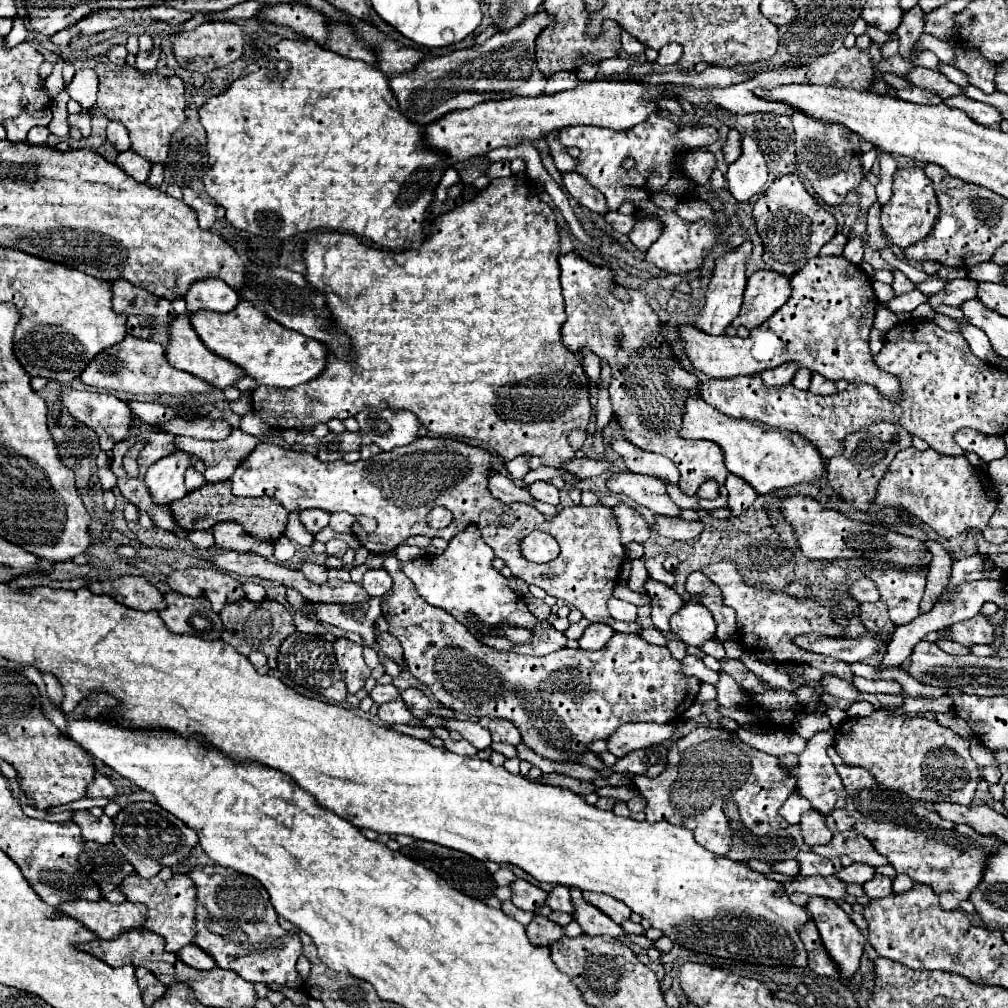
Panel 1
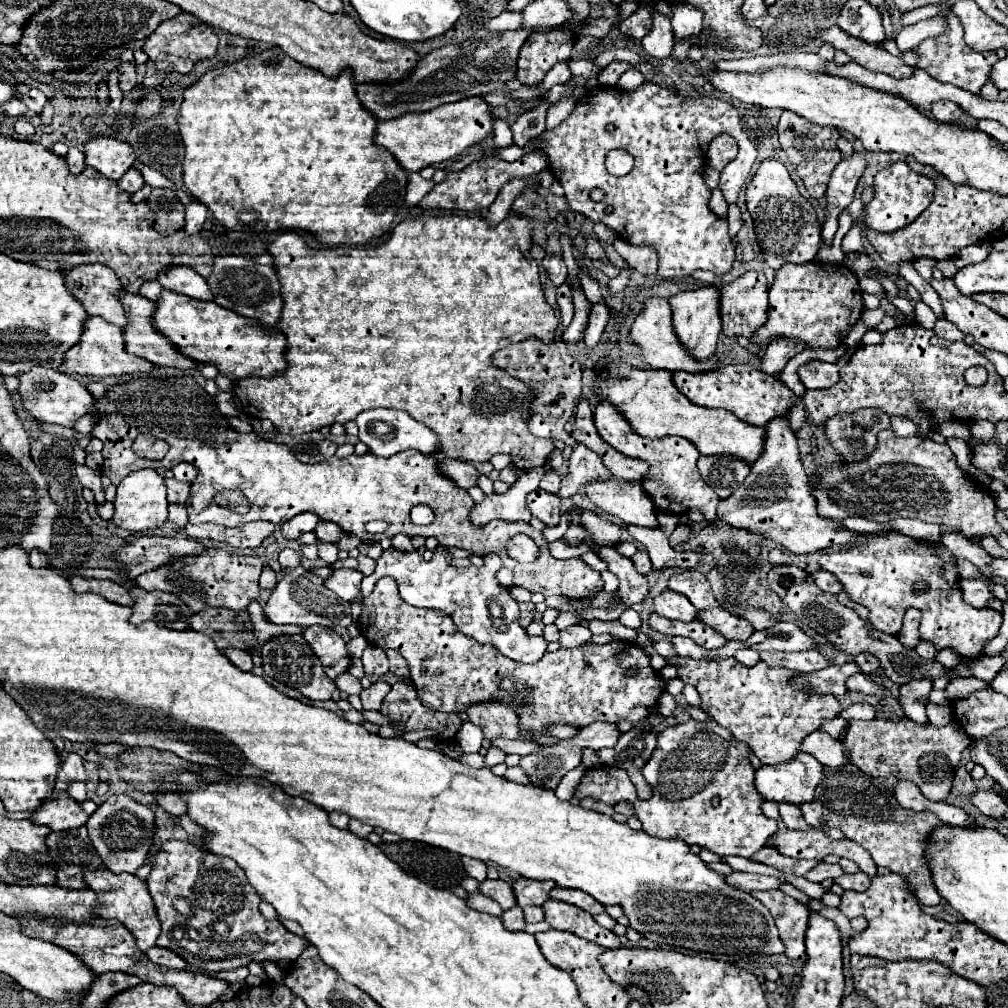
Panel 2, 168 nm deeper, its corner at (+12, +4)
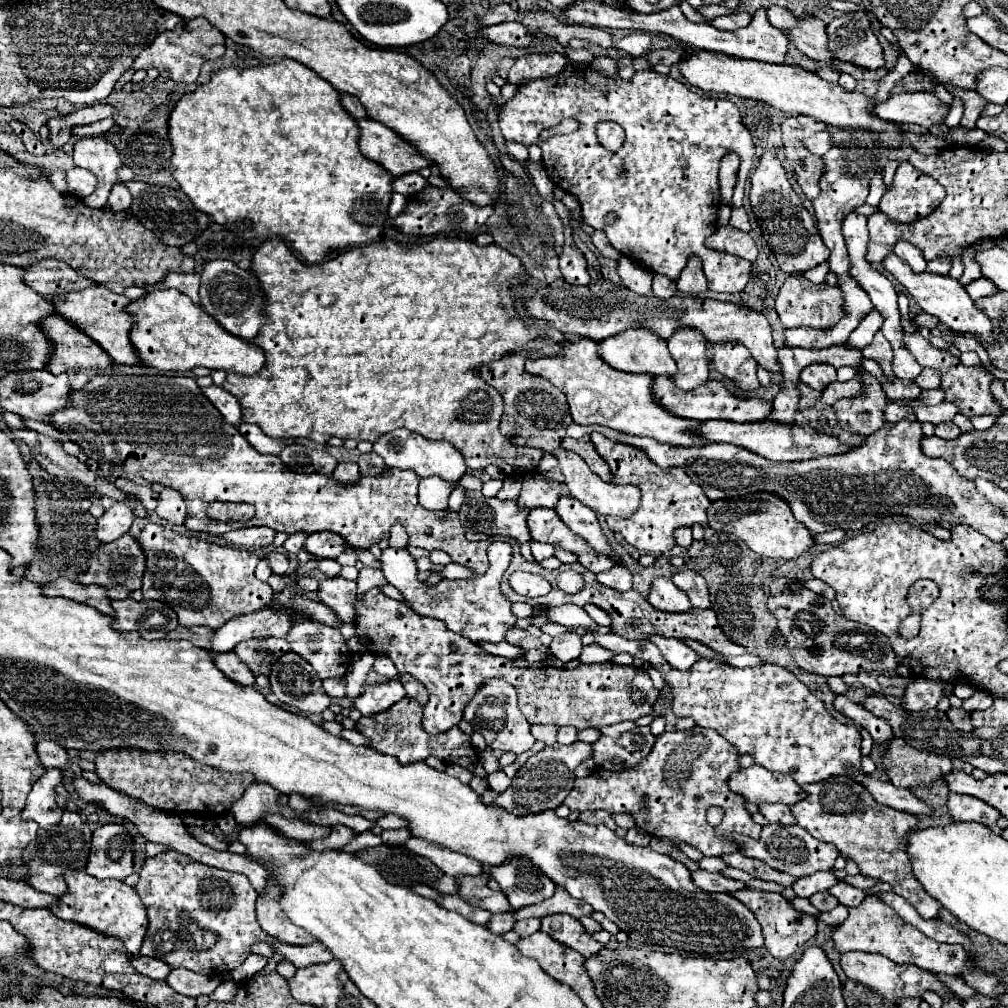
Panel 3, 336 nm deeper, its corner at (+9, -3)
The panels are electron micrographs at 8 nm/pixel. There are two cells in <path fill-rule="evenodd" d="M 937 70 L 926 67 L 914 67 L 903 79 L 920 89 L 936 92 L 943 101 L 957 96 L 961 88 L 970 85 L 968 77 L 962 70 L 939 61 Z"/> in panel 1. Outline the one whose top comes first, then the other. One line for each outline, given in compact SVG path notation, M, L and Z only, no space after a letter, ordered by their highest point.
M939 61L938 65L937 71L946 76L948 80L953 82L953 84L957 84L960 88L970 85L968 77L964 74L964 72L962 72L962 70L958 70L956 67L950 64L947 65L942 61Z
M914 67L903 79L920 89L936 92L943 101L961 93L960 86L953 84L939 71L926 67Z

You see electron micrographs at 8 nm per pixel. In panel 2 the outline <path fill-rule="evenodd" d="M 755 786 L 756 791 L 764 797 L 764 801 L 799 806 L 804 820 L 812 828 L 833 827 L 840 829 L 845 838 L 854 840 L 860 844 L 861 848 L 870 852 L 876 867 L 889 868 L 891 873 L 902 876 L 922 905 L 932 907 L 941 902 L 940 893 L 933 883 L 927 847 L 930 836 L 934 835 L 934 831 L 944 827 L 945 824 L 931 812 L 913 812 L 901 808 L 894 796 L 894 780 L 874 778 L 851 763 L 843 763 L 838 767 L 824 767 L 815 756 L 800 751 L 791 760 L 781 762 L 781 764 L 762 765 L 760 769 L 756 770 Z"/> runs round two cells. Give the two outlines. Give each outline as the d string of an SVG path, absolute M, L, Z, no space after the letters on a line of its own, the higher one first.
M800 751L791 760L781 762L781 764L762 765L756 770L755 786L756 791L764 797L764 801L801 806L814 800L816 787L824 775L824 765L812 754Z
M851 763L825 766L824 771L814 800L799 806L806 823L816 829L840 829L845 838L854 840L870 852L876 867L889 868L891 873L902 876L922 905L932 907L939 904L941 897L933 883L927 847L930 836L945 824L931 812L901 808L894 796L894 780L874 778Z

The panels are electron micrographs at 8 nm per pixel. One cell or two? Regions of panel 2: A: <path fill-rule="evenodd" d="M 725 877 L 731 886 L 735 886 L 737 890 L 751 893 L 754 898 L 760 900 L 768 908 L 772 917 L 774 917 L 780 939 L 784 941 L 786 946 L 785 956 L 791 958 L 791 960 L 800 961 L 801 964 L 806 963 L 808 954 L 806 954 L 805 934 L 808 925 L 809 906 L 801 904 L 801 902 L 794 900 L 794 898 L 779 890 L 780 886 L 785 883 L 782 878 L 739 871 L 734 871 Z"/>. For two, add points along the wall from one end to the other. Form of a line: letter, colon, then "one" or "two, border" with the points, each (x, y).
A: two, border (778, 889), (764, 890), (750, 892)

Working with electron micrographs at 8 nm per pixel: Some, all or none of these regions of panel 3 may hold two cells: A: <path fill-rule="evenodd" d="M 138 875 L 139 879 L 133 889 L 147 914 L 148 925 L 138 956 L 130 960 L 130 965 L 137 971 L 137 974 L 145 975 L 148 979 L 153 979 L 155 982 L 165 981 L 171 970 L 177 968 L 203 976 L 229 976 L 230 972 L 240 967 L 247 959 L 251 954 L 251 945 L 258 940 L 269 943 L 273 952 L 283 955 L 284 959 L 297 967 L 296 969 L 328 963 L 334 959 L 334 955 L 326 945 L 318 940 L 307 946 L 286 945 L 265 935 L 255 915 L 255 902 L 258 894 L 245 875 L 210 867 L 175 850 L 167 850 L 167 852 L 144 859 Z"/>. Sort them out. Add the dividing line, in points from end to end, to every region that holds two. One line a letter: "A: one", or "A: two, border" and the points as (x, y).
A: two, border (138, 956), (144, 955), (158, 958), (172, 969)

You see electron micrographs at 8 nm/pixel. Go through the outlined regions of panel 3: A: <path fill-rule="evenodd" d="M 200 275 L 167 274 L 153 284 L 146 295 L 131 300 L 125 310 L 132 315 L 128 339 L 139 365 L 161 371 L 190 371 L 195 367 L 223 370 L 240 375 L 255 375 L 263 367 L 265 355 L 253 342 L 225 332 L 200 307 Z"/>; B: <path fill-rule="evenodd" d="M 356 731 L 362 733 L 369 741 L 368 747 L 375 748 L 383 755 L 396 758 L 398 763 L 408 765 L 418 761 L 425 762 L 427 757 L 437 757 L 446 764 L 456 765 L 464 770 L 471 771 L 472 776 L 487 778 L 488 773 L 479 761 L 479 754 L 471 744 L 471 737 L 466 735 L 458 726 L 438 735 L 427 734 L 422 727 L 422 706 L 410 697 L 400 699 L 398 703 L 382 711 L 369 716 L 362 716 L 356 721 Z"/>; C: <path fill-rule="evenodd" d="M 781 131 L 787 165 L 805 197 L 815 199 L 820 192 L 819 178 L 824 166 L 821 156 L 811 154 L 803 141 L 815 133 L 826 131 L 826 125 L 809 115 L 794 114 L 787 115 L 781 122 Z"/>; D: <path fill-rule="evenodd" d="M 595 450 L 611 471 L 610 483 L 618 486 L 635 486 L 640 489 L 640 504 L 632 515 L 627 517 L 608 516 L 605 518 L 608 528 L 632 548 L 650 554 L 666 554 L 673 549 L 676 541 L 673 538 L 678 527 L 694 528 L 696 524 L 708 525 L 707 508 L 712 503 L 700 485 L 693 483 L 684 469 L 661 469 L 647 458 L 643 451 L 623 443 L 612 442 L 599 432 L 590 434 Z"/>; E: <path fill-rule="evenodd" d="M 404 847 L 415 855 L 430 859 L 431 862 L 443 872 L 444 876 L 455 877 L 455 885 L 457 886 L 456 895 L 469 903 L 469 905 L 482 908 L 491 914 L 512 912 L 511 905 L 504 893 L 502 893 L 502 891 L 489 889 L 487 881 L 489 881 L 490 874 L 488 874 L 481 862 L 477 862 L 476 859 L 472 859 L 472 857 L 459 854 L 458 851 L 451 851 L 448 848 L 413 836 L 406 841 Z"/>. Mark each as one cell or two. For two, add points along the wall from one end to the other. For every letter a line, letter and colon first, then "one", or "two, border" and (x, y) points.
A: two, border (149, 288), (175, 288), (199, 306)
B: one
C: one
D: one
E: two, border (485, 870), (476, 875), (465, 874), (455, 878)

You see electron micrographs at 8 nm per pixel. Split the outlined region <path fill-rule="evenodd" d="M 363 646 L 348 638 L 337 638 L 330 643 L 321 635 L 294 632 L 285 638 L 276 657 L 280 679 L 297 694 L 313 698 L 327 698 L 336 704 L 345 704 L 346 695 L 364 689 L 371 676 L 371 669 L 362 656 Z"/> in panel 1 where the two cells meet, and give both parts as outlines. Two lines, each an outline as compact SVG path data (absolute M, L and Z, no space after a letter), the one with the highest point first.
M294 632L281 644L276 662L278 672L280 672L279 680L296 690L297 694L312 696L312 699L327 698L336 704L345 704L346 695L349 692L346 689L338 663L336 663L332 643L324 640L321 635Z
M344 637L337 638L332 646L346 689L354 695L364 689L364 684L371 676L371 669L362 656L363 646Z

